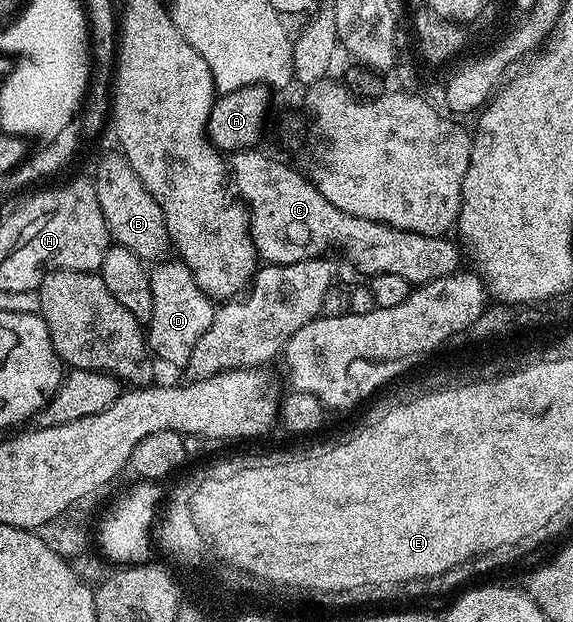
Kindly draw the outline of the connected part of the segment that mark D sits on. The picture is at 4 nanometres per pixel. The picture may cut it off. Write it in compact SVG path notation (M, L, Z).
M162 260L157 263L158 266L149 271L150 283L152 284L152 316L148 323L148 345L152 351L153 357L159 363L167 362L170 366L185 367L192 356L192 348L208 332L208 324L212 324L212 316L216 309L215 303L202 292L202 289L196 284L192 272L181 260Z

